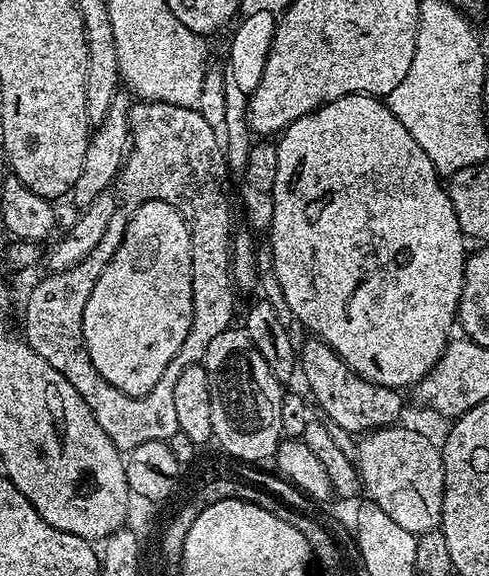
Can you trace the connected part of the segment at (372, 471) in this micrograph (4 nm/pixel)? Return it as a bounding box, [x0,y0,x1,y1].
[357,424,445,534]

